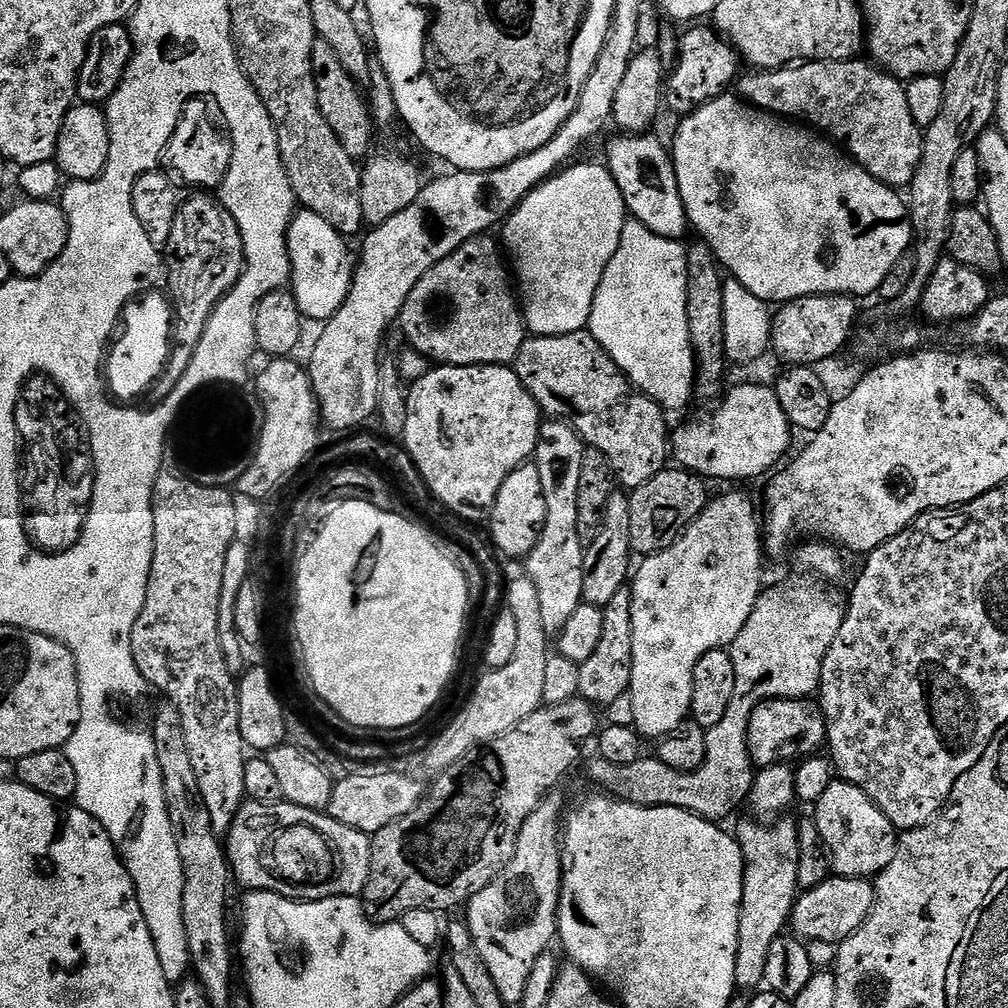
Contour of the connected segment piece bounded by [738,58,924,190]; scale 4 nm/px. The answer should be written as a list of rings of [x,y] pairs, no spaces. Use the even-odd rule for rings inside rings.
[[[864,58],[801,62],[787,68],[752,70],[747,74],[749,76],[739,77],[738,92],[753,108],[760,108],[763,112],[770,112],[773,116],[787,118],[793,122],[803,122],[819,130],[864,167],[871,176],[890,188],[904,190],[911,185],[918,170],[918,162],[924,153],[924,133],[910,114],[905,85],[895,76]]]

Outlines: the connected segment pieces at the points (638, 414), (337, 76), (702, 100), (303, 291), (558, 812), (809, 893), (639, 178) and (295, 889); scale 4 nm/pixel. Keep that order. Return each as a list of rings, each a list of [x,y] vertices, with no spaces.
[[[585,330],[561,336],[529,335],[522,350],[518,350],[514,367],[522,386],[526,386],[526,390],[538,402],[541,413],[571,424],[585,445],[598,449],[610,462],[612,474],[621,489],[646,486],[654,474],[664,471],[670,460],[670,427],[665,409],[632,387],[623,370],[610,358],[610,354],[606,354],[591,332]]]
[[[317,38],[312,51],[312,65],[316,71],[316,85],[318,86],[318,106],[322,106],[322,114],[326,122],[338,134],[346,154],[354,158],[364,158],[369,155],[372,144],[372,128],[374,119],[370,111],[369,101],[362,93],[361,85],[350,78],[334,50],[330,48],[325,40]]]
[[[692,26],[688,33],[681,35],[680,39],[680,56],[677,58],[676,67],[670,72],[670,77],[666,82],[666,104],[677,112],[677,117],[683,118],[692,112],[697,112],[703,104],[708,104],[714,98],[725,95],[728,88],[737,83],[738,73],[742,68],[742,61],[736,55],[736,49],[716,31],[715,27],[700,28],[704,26]]]
[[[300,210],[292,217],[292,225],[288,228],[288,253],[292,262],[290,291],[296,296],[300,312],[309,321],[327,322],[346,302],[357,266],[354,252],[348,249],[348,244],[346,237],[338,230],[334,230],[334,226],[330,226],[330,222],[326,222],[326,218],[318,214]]]
[[[556,794],[549,795],[537,808],[534,814],[530,814],[530,818],[526,818],[526,822],[522,822],[522,830],[518,834],[518,842],[514,850],[514,858],[510,858],[510,862],[506,866],[506,870],[502,870],[502,874],[498,874],[498,878],[494,878],[494,882],[490,882],[490,886],[486,886],[486,890],[478,890],[478,894],[474,894],[474,898],[469,900],[466,905],[466,923],[470,934],[474,934],[474,946],[478,946],[478,954],[482,954],[482,962],[486,962],[486,970],[490,970],[490,978],[494,978],[494,986],[498,986],[500,998],[508,1006],[519,1006],[524,1001],[524,991],[530,982],[530,974],[534,970],[534,962],[544,952],[549,951],[548,944],[557,939],[556,931],[556,911],[560,905],[560,879],[564,873],[564,867],[560,865],[560,854],[562,851],[562,807],[560,808],[560,800]]]
[[[833,875],[823,880],[818,887],[807,889],[803,894],[797,895],[796,905],[792,907],[791,931],[805,942],[817,940],[839,945],[847,936],[853,936],[863,926],[875,901],[876,889],[871,879]]]
[[[620,134],[617,137],[608,146],[606,166],[615,178],[615,184],[622,190],[629,213],[659,237],[679,241],[685,239],[690,225],[685,203],[681,200],[681,191],[678,190],[676,168],[672,164],[669,149],[650,134]]]
[[[245,802],[237,811],[226,837],[226,855],[231,875],[244,890],[272,891],[288,900],[325,900],[331,896],[359,897],[370,878],[372,841],[369,833],[342,826],[323,811],[315,812],[287,802]]]

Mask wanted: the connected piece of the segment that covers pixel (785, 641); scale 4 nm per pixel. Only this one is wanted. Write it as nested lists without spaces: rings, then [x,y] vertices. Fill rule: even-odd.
[[[800,574],[804,576],[796,576],[793,580],[788,580],[785,584],[776,584],[765,587],[760,593],[758,602],[754,602],[754,610],[750,610],[750,618],[746,618],[746,626],[742,626],[742,634],[738,634],[738,638],[731,644],[730,651],[732,661],[734,662],[734,695],[730,697],[730,707],[726,710],[722,722],[718,722],[718,726],[707,729],[708,737],[706,738],[706,758],[702,762],[702,766],[698,766],[696,772],[672,772],[670,766],[666,766],[661,760],[655,758],[641,758],[633,762],[630,766],[614,766],[610,762],[599,758],[593,759],[594,762],[589,766],[588,772],[592,775],[593,785],[599,786],[605,793],[611,794],[617,800],[629,800],[632,804],[640,804],[643,808],[677,808],[678,810],[686,810],[693,812],[695,816],[701,816],[703,820],[711,820],[713,822],[724,822],[724,819],[735,810],[739,804],[743,805],[748,799],[750,790],[752,789],[752,778],[754,775],[754,765],[750,754],[748,753],[748,727],[750,726],[750,714],[764,700],[803,700],[812,698],[820,691],[820,679],[822,678],[822,666],[826,654],[830,650],[830,646],[834,642],[834,638],[838,638],[838,630],[842,630],[842,622],[844,616],[848,613],[845,593],[840,593],[836,586],[829,581],[815,574]]]

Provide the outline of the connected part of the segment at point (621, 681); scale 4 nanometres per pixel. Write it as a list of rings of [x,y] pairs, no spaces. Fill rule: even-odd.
[[[625,586],[610,598],[604,607],[602,638],[594,649],[594,654],[580,664],[578,690],[584,700],[597,706],[607,706],[618,698],[629,695],[632,686],[632,667],[634,666],[634,622],[632,621],[632,589]]]

